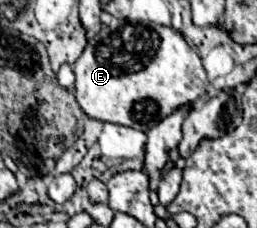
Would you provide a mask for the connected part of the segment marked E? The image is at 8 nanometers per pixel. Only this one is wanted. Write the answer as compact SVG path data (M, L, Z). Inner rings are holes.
M123 22L117 26L103 26L87 42L83 56L73 64L73 72L77 76L75 98L89 118L137 128L141 132L149 132L149 128L157 126L177 108L183 108L205 96L209 86L209 78L201 64L201 58L191 50L183 34L155 22Z

